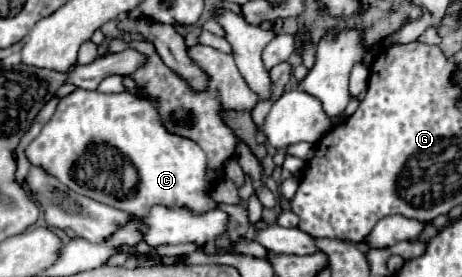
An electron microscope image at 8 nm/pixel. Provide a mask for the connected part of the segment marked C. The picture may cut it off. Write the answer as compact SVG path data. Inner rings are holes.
M76 88L72 94L64 96L58 102L54 116L44 124L40 134L26 146L24 154L34 166L42 166L48 174L56 176L74 192L108 204L112 208L124 210L128 214L146 216L148 210L156 204L164 204L170 208L186 206L192 212L206 212L210 208L216 208L216 202L210 198L206 190L206 154L202 152L202 148L192 140L166 132L166 128L160 124L154 104L130 92L102 94ZM122 154L126 154L126 158L132 162L138 174L138 184L132 190L124 190L122 186L122 164L126 160Z

